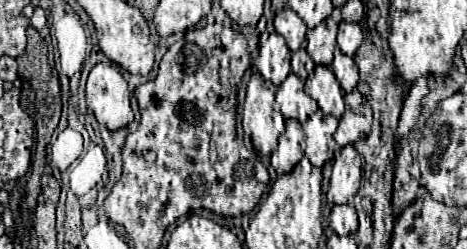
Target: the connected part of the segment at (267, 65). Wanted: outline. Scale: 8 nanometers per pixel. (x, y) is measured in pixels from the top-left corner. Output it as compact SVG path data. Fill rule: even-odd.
M271 32L269 38L259 46L255 68L275 86L279 86L287 78L287 74L291 74L291 50L277 32Z

